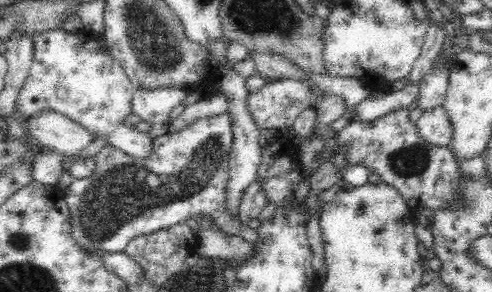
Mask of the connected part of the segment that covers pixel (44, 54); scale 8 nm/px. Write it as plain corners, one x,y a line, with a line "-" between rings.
60,28
32,36
32,63
20,90
17,110
25,120
51,110
132,158
151,156
153,139
125,121
132,114
135,92
129,77
102,41
96,40
96,36
91,40
85,38
85,34
69,33

